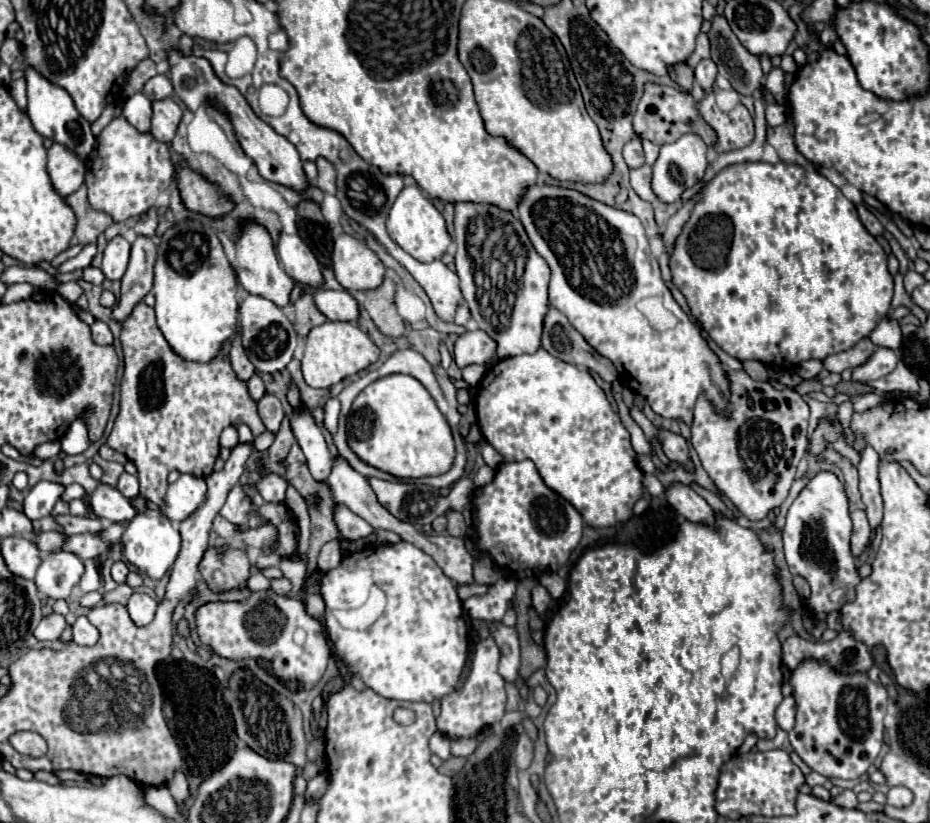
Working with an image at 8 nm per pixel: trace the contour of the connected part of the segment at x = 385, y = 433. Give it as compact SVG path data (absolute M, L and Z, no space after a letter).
M390 374L366 386L352 404L348 444L370 466L396 478L440 476L454 462L454 440L428 390L408 374Z

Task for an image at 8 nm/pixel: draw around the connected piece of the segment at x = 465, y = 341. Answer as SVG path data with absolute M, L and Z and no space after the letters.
M468 330L462 336L458 336L454 344L454 356L458 368L470 366L470 364L488 364L496 358L496 344L486 336L486 332Z

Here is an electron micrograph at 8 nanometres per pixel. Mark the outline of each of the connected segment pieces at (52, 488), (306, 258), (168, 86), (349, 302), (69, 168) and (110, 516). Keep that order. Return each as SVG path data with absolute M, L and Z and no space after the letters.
M38 482L24 498L24 514L30 520L40 520L50 514L54 504L60 500L64 486L54 482Z
M282 232L276 244L276 252L278 252L282 268L288 272L292 280L302 282L306 286L322 284L320 264L298 234Z
M158 74L154 78L150 78L144 86L142 86L142 94L150 100L164 100L168 96L172 96L172 82L164 76L164 74Z
M316 290L314 302L328 320L358 320L358 304L346 290Z
M52 144L52 148L48 150L48 174L56 192L66 198L82 186L86 176L86 162L78 160L78 156L70 152L70 148Z
M98 484L98 488L90 496L90 504L92 504L92 512L98 518L110 522L128 522L137 514L130 500L126 500L114 486L108 484Z

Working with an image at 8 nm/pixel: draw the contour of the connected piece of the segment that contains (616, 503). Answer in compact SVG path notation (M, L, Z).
M540 348L534 354L504 358L488 368L482 382L476 386L476 414L482 436L500 452L504 462L532 460L544 478L546 486L566 498L582 514L588 526L612 526L626 522L632 516L632 506L642 498L642 472L634 462L630 434L622 426L620 416L612 410L602 388L594 382L588 370L558 360Z

